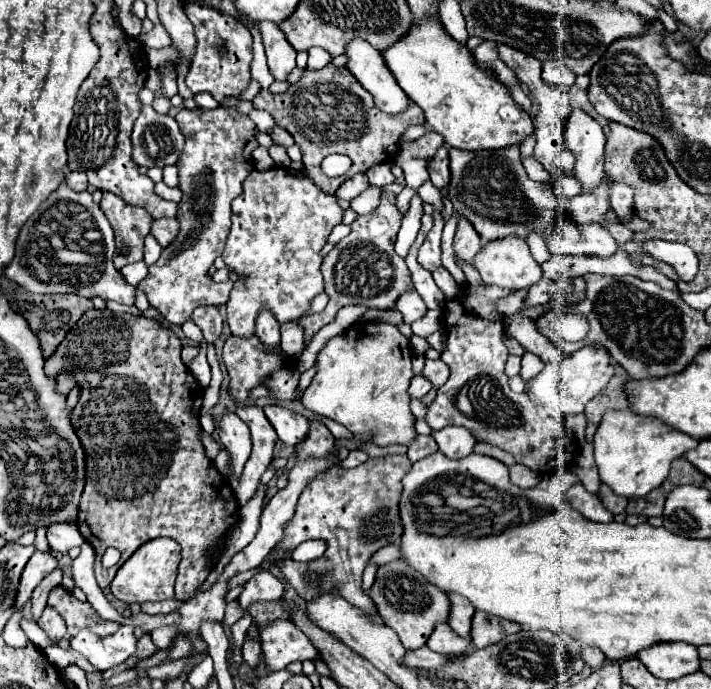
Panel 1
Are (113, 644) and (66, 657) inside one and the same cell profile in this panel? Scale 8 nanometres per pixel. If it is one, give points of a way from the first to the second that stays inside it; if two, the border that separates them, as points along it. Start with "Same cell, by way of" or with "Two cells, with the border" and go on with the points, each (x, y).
Two cells, with the border (72, 648), (74, 651), (81, 653), (83, 655), (83, 658), (86, 658), (97, 669), (97, 671)

